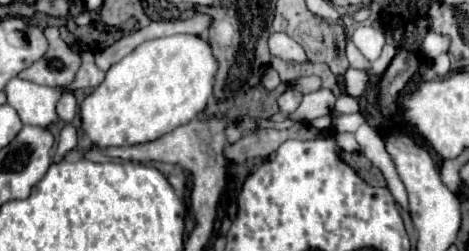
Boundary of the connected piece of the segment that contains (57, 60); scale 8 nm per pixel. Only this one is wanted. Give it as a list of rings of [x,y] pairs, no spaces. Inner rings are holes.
[[[45,28],[49,50],[19,76],[43,86],[67,86],[81,66],[81,58],[59,36],[59,28]]]

